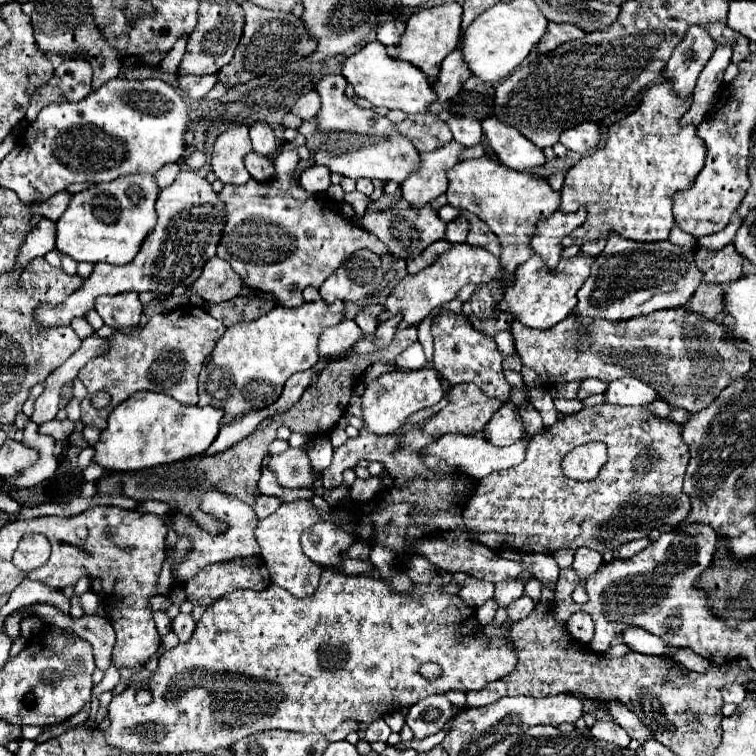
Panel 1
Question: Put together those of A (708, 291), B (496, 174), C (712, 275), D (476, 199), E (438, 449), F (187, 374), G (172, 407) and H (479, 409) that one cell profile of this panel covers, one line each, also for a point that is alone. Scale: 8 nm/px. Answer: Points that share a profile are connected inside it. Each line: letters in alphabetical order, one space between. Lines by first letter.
A
B D
C
E
F
G
H

